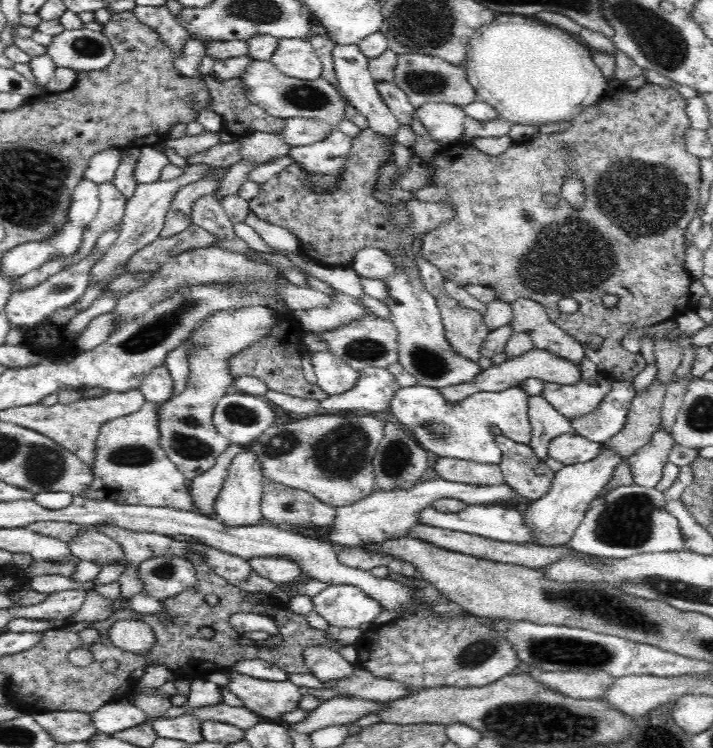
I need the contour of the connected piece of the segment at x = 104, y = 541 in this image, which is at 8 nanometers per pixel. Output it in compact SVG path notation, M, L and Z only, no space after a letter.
M94 525L82 528L82 532L68 543L71 555L78 560L98 563L100 567L109 564L127 566L127 558L120 546L111 536L100 532Z

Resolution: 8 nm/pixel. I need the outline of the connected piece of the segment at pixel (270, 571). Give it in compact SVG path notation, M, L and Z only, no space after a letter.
M254 557L249 560L249 564L256 573L277 586L281 583L292 583L302 574L302 569L292 558Z

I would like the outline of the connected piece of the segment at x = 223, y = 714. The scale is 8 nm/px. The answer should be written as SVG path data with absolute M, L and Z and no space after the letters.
M216 704L216 706L204 706L196 710L188 711L192 716L200 720L216 720L224 724L231 724L242 730L252 728L259 722L259 715L248 708L232 707L228 704Z

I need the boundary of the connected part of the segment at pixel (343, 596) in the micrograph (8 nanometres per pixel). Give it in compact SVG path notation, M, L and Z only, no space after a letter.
M329 585L312 597L314 609L330 626L362 627L382 613L378 601L364 595L364 591L352 585Z

